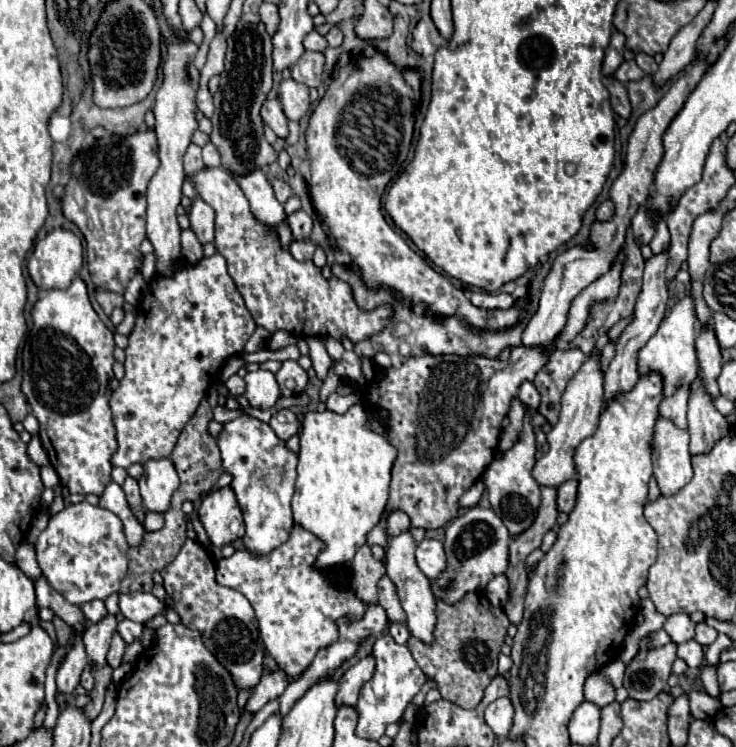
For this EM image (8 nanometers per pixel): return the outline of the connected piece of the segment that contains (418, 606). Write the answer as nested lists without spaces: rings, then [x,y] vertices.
[[[404,531],[400,535],[392,535],[388,537],[388,553],[386,553],[386,569],[388,569],[388,577],[394,581],[396,589],[398,589],[398,597],[400,603],[406,611],[406,627],[410,629],[412,637],[416,637],[418,641],[432,645],[434,643],[434,627],[436,627],[436,599],[432,597],[430,591],[430,581],[424,573],[420,573],[416,559],[414,559],[414,537],[410,531]]]

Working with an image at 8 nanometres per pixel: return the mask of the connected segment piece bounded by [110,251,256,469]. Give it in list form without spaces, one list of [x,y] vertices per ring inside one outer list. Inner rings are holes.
[[[216,251],[210,257],[202,257],[194,265],[182,263],[170,277],[158,275],[150,281],[148,293],[138,303],[138,315],[132,333],[128,335],[126,375],[120,381],[118,389],[110,397],[112,419],[116,427],[118,449],[112,455],[110,463],[114,467],[130,467],[132,463],[146,463],[148,459],[170,457],[178,435],[184,425],[196,413],[206,389],[218,377],[222,365],[244,351],[246,341],[256,329],[252,315],[248,313],[244,299],[240,297],[232,277],[228,275],[226,259]]]

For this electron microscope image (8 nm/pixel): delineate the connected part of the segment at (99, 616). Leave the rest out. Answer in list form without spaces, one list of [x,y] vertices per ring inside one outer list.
[[[98,599],[90,601],[90,603],[84,603],[80,609],[82,609],[84,617],[88,619],[88,623],[98,623],[108,615],[106,607],[104,607],[104,601],[98,601]]]

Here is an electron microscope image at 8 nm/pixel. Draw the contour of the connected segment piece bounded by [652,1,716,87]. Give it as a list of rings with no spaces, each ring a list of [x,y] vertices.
[[[708,1],[704,5],[704,9],[692,19],[692,23],[688,23],[684,29],[680,29],[680,33],[676,33],[670,41],[668,51],[664,53],[662,63],[658,65],[658,71],[652,75],[654,85],[662,87],[668,79],[672,79],[680,69],[684,69],[690,61],[694,61],[694,53],[696,53],[696,39],[700,37],[702,29],[706,27],[706,23],[710,21],[712,13],[714,13],[716,1]]]

